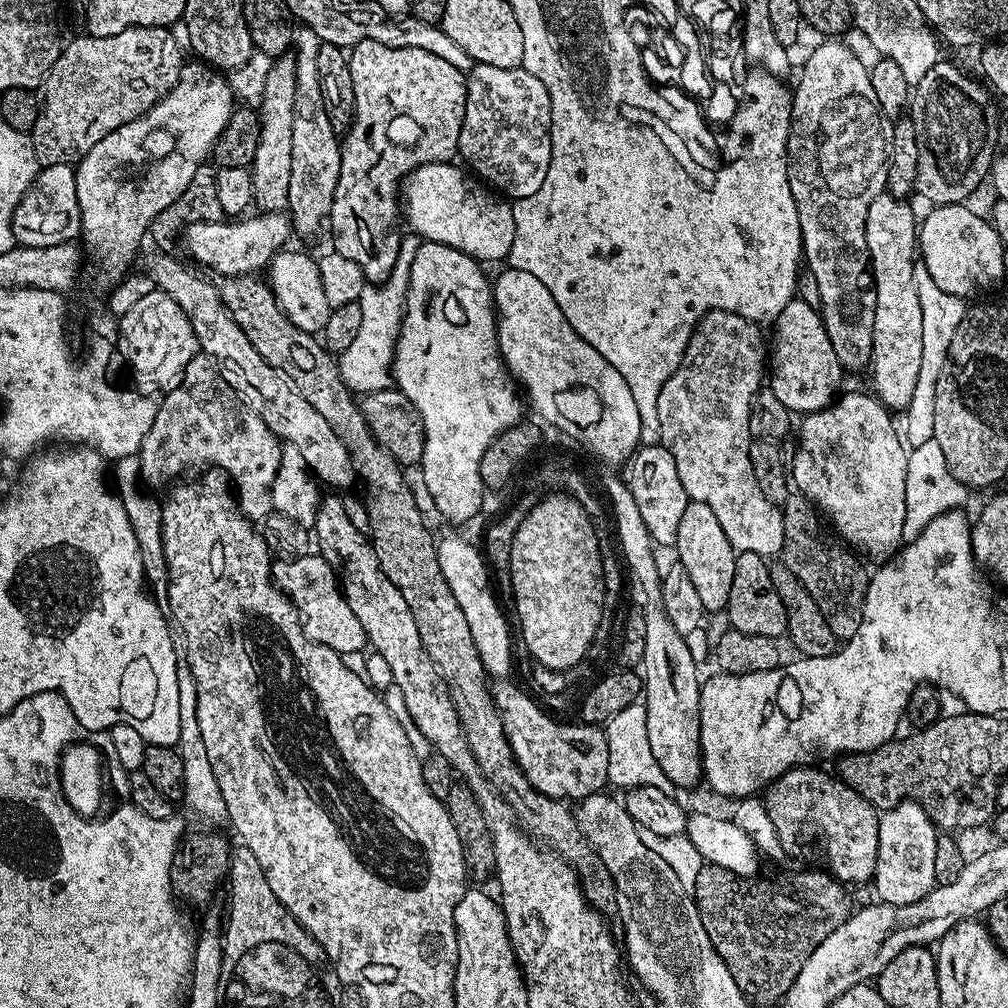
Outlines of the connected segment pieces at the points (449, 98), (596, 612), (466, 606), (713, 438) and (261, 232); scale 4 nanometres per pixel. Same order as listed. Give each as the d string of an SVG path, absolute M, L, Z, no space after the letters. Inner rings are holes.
M360 40L357 44L353 44L350 49L348 65L350 66L350 78L354 78L356 113L340 146L340 169L338 170L338 186L334 190L330 232L332 228L332 240L336 243L333 244L334 250L338 254L342 254L342 258L350 258L350 262L358 262L358 266L364 271L365 281L384 282L387 281L390 270L394 270L394 258L398 258L401 233L396 232L396 227L402 224L402 204L398 199L402 192L402 181L415 168L421 168L424 164L447 164L457 155L460 135L462 134L462 122L464 121L468 81L465 73L458 70L458 66L450 66L450 62L445 62L443 58L438 58L426 50L395 48L373 40Z
M558 494L562 496L545 495L536 503L526 518L522 519L522 524L518 526L517 533L514 534L513 549L510 550L509 574L511 576L510 590L516 599L516 620L520 623L520 636L524 639L524 644L528 647L528 652L533 656L532 660L542 666L550 667L554 671L567 673L576 663L583 661L588 655L588 647L595 636L595 631L599 628L600 615L603 612L603 558L599 550L598 528L594 520L588 516L583 506L569 494Z
M444 536L441 540L439 537L435 545L438 566L450 586L450 594L454 594L458 606L462 606L462 615L470 626L470 638L474 638L485 673L492 678L507 677L507 672L512 668L512 636L508 633L508 620L492 593L490 568L481 549L476 549L470 541L460 536Z
M710 311L700 317L688 339L678 370L660 387L658 420L660 443L670 451L678 478L689 500L706 502L737 553L749 552L765 558L776 558L784 550L784 514L771 504L760 489L751 451L750 410L753 398L763 387L768 364L768 348L764 346L761 328L755 321L732 311Z
M265 212L249 215L247 218L232 218L224 224L223 219L203 220L189 224L182 233L182 244L200 264L209 268L209 273L217 272L217 277L246 276L267 269L277 252L285 247L288 236L293 235L289 217L284 212Z

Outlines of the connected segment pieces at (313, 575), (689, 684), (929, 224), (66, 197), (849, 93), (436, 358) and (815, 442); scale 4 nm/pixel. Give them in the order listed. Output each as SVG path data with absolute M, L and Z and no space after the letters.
M309 554L293 560L277 559L272 565L272 579L295 605L308 640L330 646L330 650L341 654L365 651L367 635L341 592L336 572L324 561L323 556Z
M616 476L604 480L608 500L612 503L612 516L616 519L615 539L620 539L624 551L623 563L632 571L638 587L644 591L642 607L646 618L646 650L642 661L642 701L646 710L646 727L649 734L651 753L662 768L662 774L679 788L692 788L701 783L704 765L700 762L700 686L702 676L696 673L696 660L688 649L685 637L678 630L664 609L660 581L662 568L656 565L652 536L638 514L634 494L630 494L627 483Z
M944 204L933 207L925 219L921 219L917 231L917 247L927 270L940 290L965 300L970 296L994 289L1004 278L1006 272L1006 246L998 237L991 221L978 216L969 205Z
M71 164L41 167L36 181L25 192L12 212L12 239L21 248L58 246L75 241L80 235L80 207L76 193L76 170Z
M836 40L818 45L809 54L791 93L792 123L786 157L790 194L800 215L804 243L802 260L818 282L820 317L824 320L826 334L834 346L838 362L849 373L859 368L867 369L872 359L876 294L866 250L866 214L870 210L870 202L881 196L888 186L890 124L878 98L874 98L868 69L867 63L863 64L846 45Z
M427 242L421 243L418 255L414 258L414 266L410 266L410 282L408 283L408 293L404 296L404 321L400 324L400 334L396 337L396 355L392 358L392 374L394 377L395 387L400 389L402 394L406 394L406 398L410 398L410 402L414 402L414 406L418 406L418 414L422 414L422 426L424 427L424 453L420 459L418 465L419 471L424 471L424 488L432 495L432 504L445 516L448 520L453 520L456 524L464 524L467 520L472 520L480 512L480 507L484 504L484 495L486 495L486 489L482 482L482 474L480 473L480 463L482 462L482 454L486 454L486 450L490 446L490 442L494 442L494 438L498 438L498 434L502 434L507 428L515 428L521 423L520 420L520 400L522 404L522 396L519 391L514 387L513 381L510 379L510 373L504 363L502 357L500 357L500 344L496 341L496 322L497 315L494 307L494 301L492 299L492 284L490 280L484 277L481 261L476 260L473 256L467 256L462 250L454 250L450 246L445 244L429 244Z
M845 392L834 399L827 408L807 413L801 419L804 420L801 424L799 421L800 445L796 448L792 468L790 464L790 480L800 487L800 493L806 499L822 510L830 524L832 519L831 527L845 545L851 546L865 557L868 555L870 559L876 560L875 562L888 562L905 543L903 522L906 517L906 444L901 433L896 433L896 428L892 425L893 413L885 408L875 395L867 396L864 392L848 392L845 396L844 394Z

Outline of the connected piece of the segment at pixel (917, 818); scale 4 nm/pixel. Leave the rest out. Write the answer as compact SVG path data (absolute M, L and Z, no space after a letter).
M902 800L879 813L878 854L874 885L885 904L913 904L936 887L934 846L938 829L914 800Z

